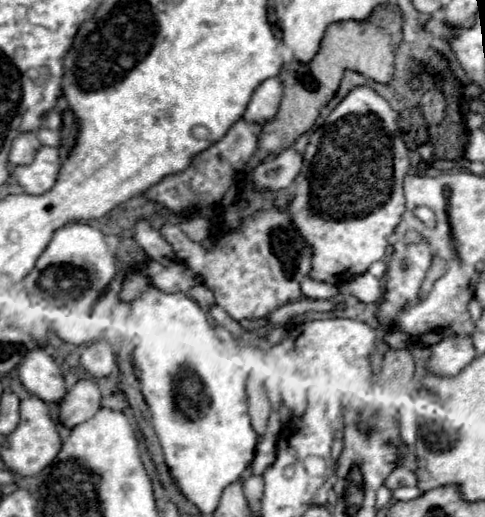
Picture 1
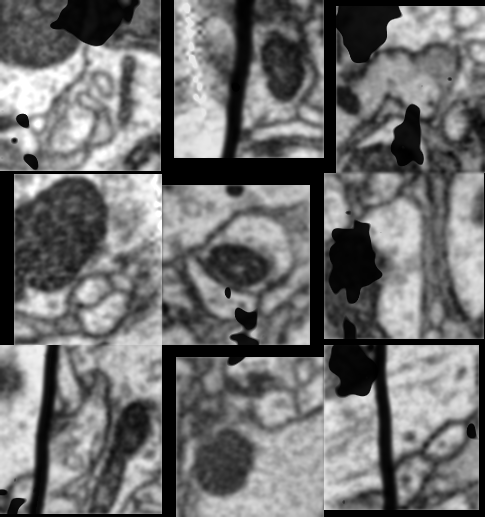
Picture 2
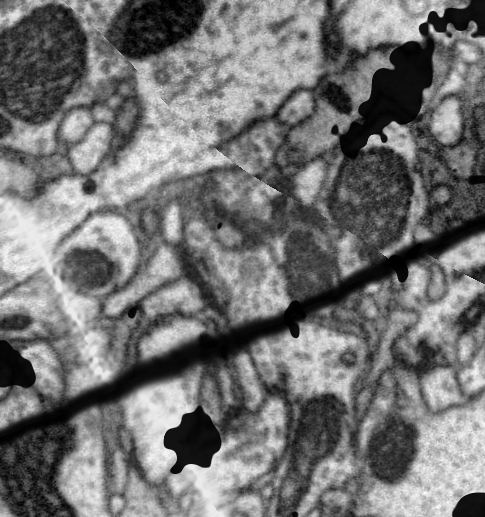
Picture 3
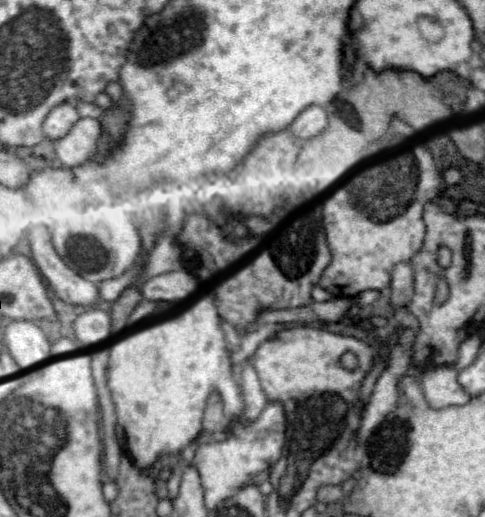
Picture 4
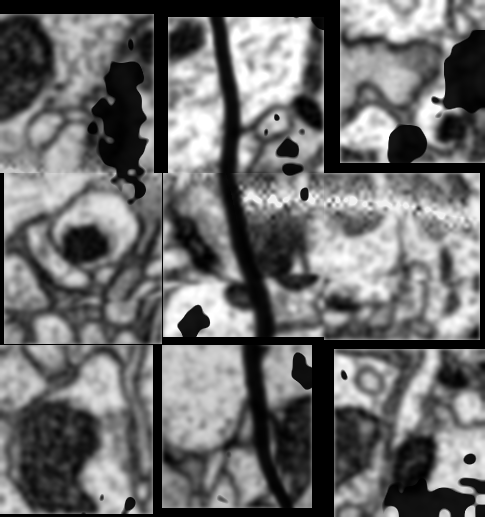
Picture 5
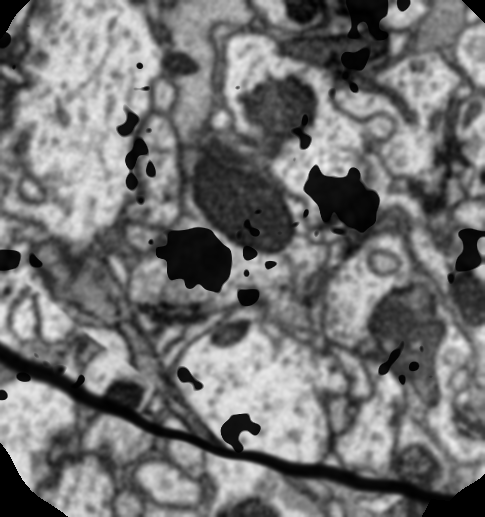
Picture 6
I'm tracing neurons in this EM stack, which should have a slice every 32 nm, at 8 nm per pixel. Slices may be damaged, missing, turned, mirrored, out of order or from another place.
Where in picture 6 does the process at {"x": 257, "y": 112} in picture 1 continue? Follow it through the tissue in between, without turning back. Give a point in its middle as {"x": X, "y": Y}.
{"x": 164, "y": 93}

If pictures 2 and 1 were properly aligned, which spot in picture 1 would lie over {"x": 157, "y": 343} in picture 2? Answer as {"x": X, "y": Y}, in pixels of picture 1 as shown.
{"x": 91, "y": 190}

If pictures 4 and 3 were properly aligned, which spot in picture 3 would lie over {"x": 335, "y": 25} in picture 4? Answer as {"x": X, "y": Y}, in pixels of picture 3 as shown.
{"x": 322, "y": 6}

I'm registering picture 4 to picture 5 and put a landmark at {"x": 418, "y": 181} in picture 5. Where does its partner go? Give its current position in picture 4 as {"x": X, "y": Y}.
{"x": 460, "y": 160}

